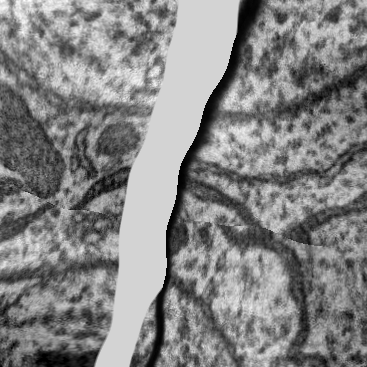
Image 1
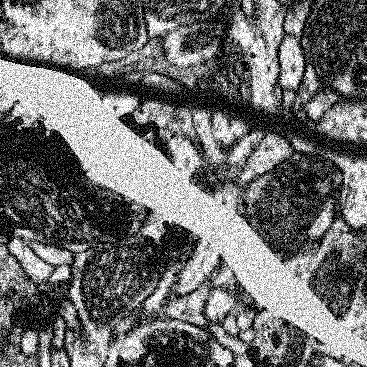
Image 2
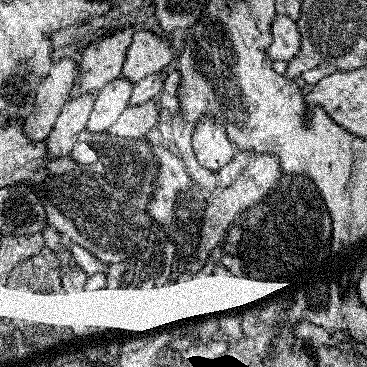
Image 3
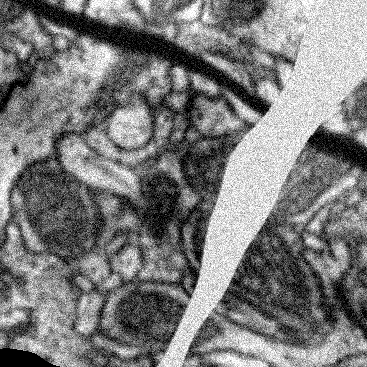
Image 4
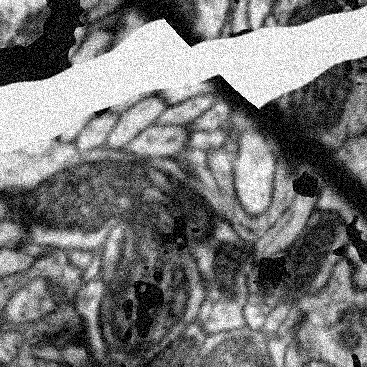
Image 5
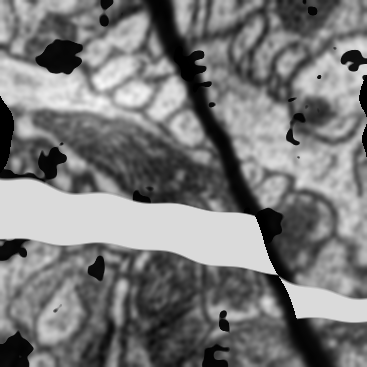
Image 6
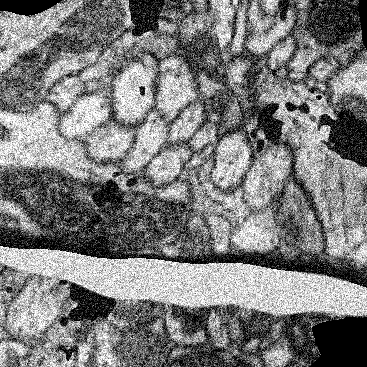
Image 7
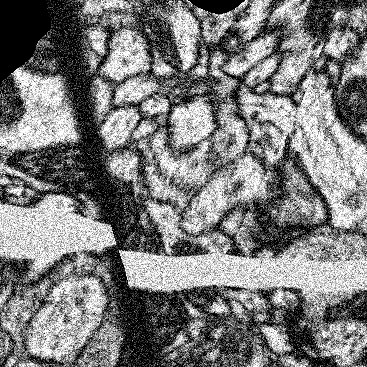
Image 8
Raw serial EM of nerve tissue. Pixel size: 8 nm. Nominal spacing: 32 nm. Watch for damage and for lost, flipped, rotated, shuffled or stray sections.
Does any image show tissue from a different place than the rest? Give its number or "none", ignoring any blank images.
1

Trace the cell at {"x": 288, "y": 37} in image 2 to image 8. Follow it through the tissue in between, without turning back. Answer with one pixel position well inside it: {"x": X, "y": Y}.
{"x": 262, "y": 72}

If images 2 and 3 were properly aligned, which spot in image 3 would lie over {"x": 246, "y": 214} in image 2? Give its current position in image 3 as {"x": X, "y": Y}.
{"x": 233, "y": 242}

